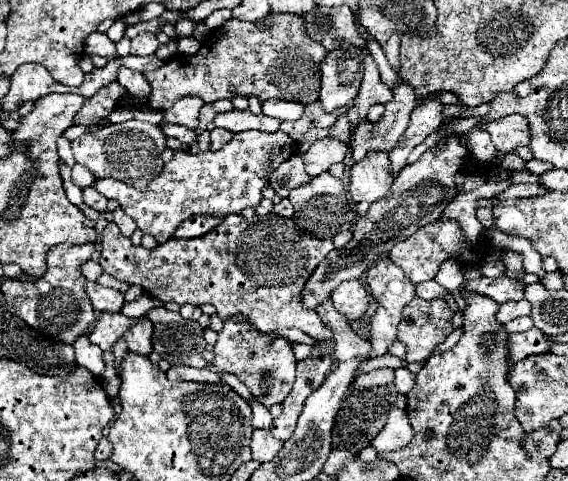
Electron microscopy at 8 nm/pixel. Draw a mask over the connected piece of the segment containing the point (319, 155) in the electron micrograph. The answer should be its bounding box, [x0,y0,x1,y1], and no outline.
[304,139,348,177]

